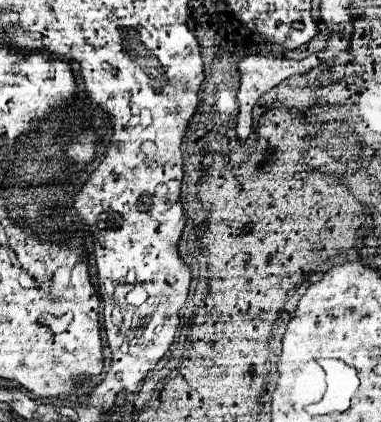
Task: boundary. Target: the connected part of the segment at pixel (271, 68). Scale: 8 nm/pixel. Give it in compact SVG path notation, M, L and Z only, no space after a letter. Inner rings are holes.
M251 55L245 57L239 63L239 71L241 71L241 87L237 91L237 101L239 101L239 115L237 115L237 137L243 143L247 139L247 135L251 133L251 109L253 105L259 101L259 97L263 93L267 93L269 89L273 89L275 85L279 85L283 79L299 75L299 73L309 73L313 67L317 67L319 63L309 63L307 59L295 61L295 59L285 59L285 57L263 57L263 55Z

